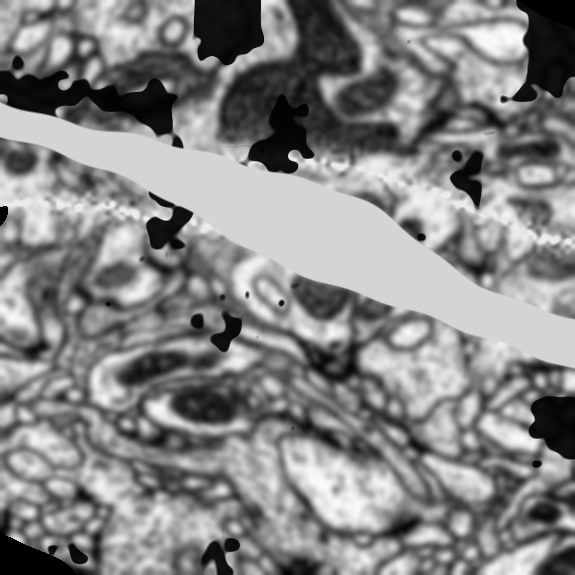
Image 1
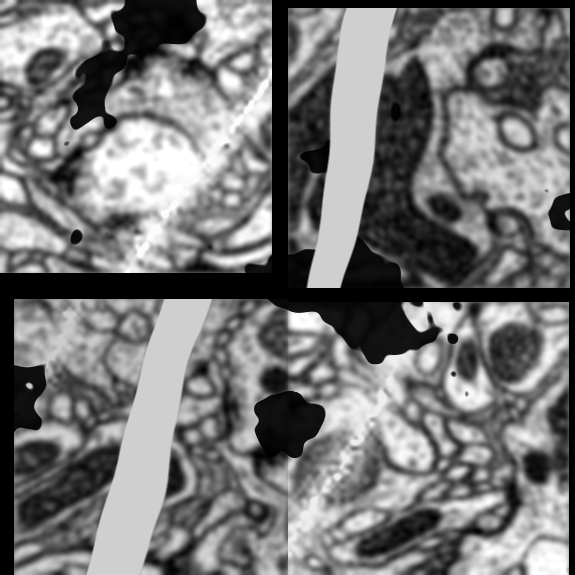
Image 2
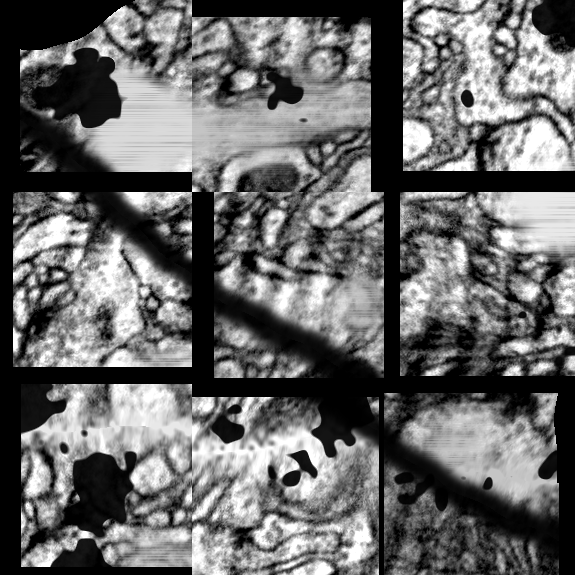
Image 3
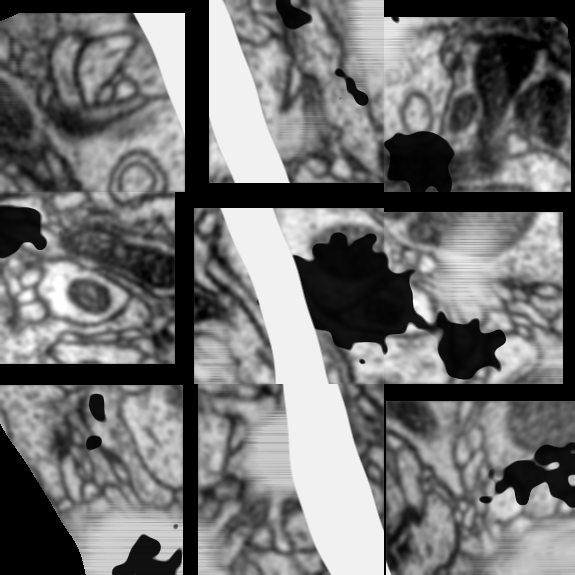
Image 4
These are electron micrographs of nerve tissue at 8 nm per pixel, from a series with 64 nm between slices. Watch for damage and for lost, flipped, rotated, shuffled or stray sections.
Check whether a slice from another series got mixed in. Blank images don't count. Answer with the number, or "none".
none

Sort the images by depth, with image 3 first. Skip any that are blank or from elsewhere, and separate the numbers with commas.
3, 1, 2, 4

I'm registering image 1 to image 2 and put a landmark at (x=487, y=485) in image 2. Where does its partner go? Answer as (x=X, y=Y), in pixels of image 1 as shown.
(x=443, y=147)

